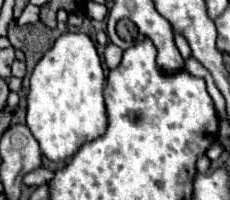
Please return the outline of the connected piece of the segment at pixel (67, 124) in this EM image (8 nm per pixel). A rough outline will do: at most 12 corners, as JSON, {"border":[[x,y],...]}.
{"border":[[84,32],[34,66],[26,122],[42,154],[104,134],[104,70]]}

